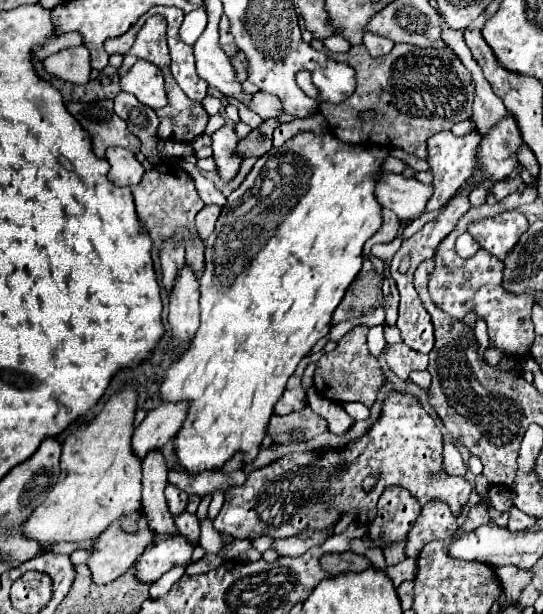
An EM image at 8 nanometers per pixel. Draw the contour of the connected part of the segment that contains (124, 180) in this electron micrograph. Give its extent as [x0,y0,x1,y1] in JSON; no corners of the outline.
[104,146,144,186]

